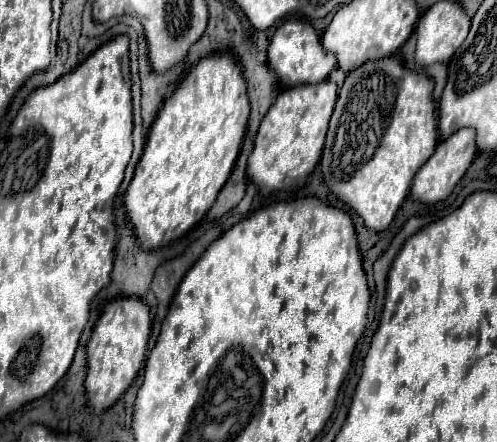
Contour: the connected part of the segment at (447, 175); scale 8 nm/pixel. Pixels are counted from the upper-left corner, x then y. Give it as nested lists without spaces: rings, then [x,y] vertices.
[[[473,128],[457,130],[453,136],[449,136],[447,140],[443,140],[437,146],[437,150],[429,158],[429,162],[425,162],[425,166],[421,166],[421,170],[415,174],[413,186],[411,186],[411,196],[415,200],[419,200],[419,202],[425,202],[425,204],[433,204],[433,202],[445,200],[453,192],[457,182],[463,178],[467,168],[471,166],[471,162],[475,158],[475,152],[477,152],[477,146],[475,146]]]

